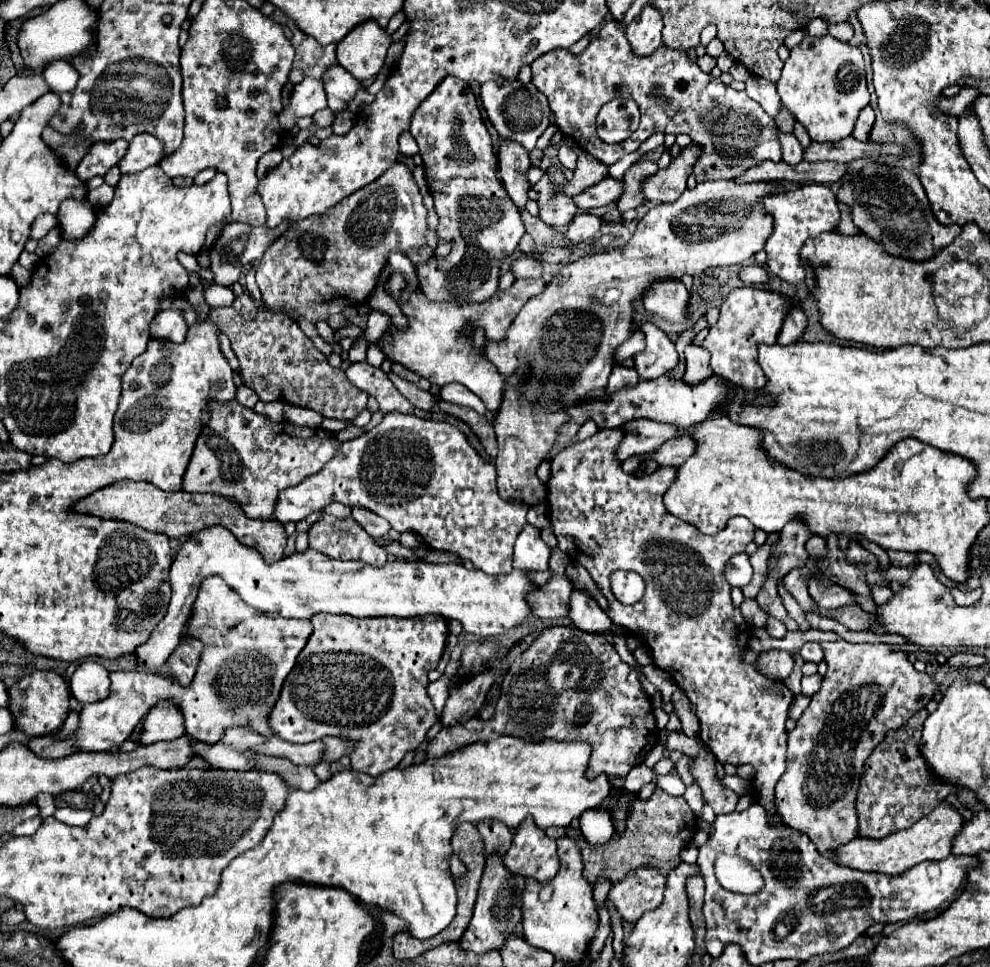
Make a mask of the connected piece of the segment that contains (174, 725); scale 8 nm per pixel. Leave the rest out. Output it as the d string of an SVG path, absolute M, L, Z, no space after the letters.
M159 702L159 706L145 716L139 740L141 744L155 744L159 740L177 738L183 732L183 716L173 710L171 702Z

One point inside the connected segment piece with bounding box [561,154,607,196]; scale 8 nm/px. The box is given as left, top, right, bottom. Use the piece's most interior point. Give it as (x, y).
(589, 170)

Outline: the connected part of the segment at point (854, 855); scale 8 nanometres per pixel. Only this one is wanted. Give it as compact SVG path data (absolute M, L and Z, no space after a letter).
M941 802L929 818L923 818L915 822L907 830L897 830L895 834L889 834L885 838L855 838L841 846L835 852L835 858L841 866L865 870L865 872L879 872L879 874L903 874L909 868L925 862L925 860L943 860L951 854L951 838L959 832L959 826L963 826L963 816L953 808L949 802Z

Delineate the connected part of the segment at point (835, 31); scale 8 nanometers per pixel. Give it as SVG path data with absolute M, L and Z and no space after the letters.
M844 22L830 25L828 34L842 42L848 42L854 36L854 29L850 23Z

